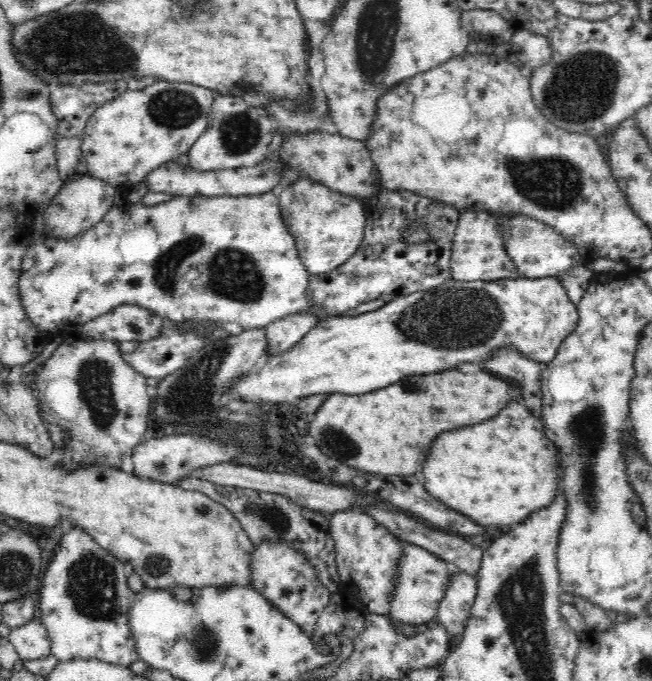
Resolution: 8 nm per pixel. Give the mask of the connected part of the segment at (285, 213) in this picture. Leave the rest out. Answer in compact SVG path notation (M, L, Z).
M304 176L279 195L281 216L296 241L299 257L312 275L326 274L342 266L363 242L365 207L359 198L342 194Z

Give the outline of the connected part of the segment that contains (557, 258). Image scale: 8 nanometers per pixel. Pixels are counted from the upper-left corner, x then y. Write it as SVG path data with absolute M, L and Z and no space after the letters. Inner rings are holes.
M516 216L514 224L512 224L512 236L520 242L506 242L506 251L514 261L514 265L518 268L520 274L526 279L538 279L547 277L560 277L562 273L570 270L571 266L584 261L582 255L578 251L578 247L571 241L562 237L552 227L544 225L540 221L530 219L528 217ZM521 229L529 229L528 236L521 234Z

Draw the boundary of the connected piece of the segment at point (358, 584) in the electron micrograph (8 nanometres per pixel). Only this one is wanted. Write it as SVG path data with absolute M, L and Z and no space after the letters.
M343 510L329 515L330 536L334 539L337 570L342 584L352 586L368 612L388 615L392 592L398 576L398 562L402 548L398 538L375 518L360 510Z

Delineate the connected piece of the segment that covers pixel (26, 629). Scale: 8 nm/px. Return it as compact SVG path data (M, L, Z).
M36 616L24 626L13 628L9 632L9 641L23 661L41 659L51 654L51 642L40 619Z

